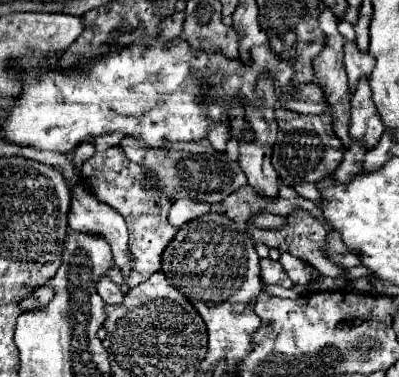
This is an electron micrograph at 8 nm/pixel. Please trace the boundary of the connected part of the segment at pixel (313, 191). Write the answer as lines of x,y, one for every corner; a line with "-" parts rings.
300,184
298,188
296,188
296,192
300,194
300,196
304,196
304,198
308,198
308,200
312,200
312,202
320,202
320,194
318,194
318,188
316,188
316,184

